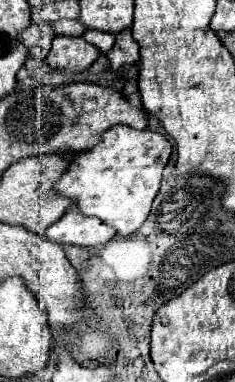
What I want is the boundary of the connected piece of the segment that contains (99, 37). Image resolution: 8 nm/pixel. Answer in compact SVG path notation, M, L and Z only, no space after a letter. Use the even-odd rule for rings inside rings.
M87 29L83 37L85 37L91 45L99 47L101 53L107 53L107 51L113 47L113 43L115 43L115 35L107 33L107 31L99 31L99 29Z

